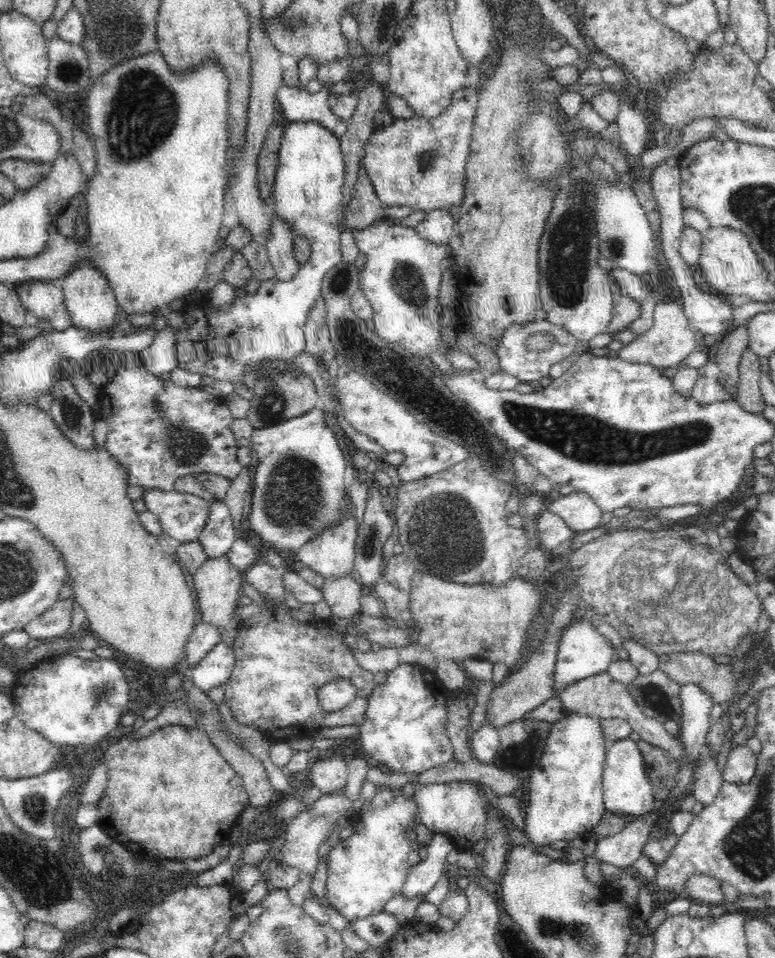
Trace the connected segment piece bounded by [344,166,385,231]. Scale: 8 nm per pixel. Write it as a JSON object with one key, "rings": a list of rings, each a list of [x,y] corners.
{"rings":[[[364,166],[360,167],[357,181],[354,183],[354,196],[347,204],[345,212],[345,228],[352,231],[362,230],[380,218],[385,217],[383,204],[380,202],[370,177]]]}

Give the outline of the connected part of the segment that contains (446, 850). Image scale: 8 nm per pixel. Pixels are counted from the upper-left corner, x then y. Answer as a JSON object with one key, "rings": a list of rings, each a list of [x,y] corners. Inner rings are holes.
{"rings":[[[433,832],[426,845],[426,858],[410,868],[399,894],[405,898],[417,898],[420,903],[425,901],[426,894],[440,880],[444,866],[448,864],[448,854],[455,850],[454,841],[444,832]]]}

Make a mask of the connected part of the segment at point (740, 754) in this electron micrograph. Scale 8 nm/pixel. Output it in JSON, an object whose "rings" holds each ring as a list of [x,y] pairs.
{"rings":[[[736,746],[726,758],[723,780],[729,784],[748,784],[758,768],[757,755],[747,746]]]}

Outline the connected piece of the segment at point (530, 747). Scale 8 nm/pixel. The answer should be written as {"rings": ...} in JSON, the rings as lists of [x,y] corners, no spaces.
{"rings":[[[531,718],[502,727],[499,730],[500,747],[493,766],[508,771],[510,775],[531,776],[542,760],[550,728],[552,724]]]}

